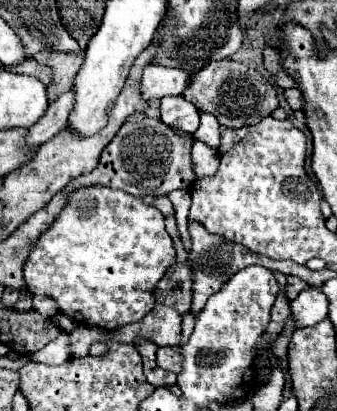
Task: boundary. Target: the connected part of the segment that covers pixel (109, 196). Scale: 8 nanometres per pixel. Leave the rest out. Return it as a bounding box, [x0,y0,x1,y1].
[24,184,174,330]

